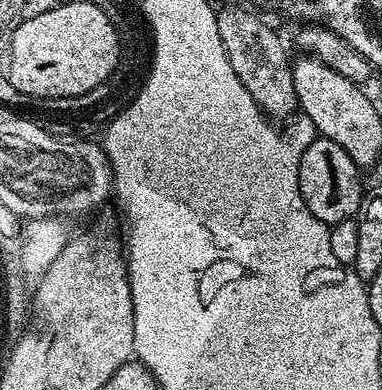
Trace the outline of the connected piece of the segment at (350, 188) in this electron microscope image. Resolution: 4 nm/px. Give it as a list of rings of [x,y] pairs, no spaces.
[[[316,136],[313,142],[303,151],[299,163],[299,191],[315,219],[319,219],[324,225],[332,227],[340,221],[348,221],[356,218],[363,196],[363,184],[361,185],[362,170],[331,139]]]

